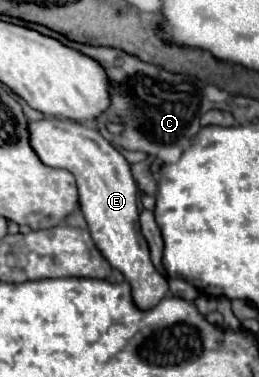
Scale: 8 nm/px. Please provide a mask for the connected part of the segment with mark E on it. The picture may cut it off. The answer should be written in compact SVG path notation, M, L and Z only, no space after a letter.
M45 118L39 122L29 122L29 134L31 146L47 166L65 168L75 176L79 188L79 208L85 216L93 244L99 248L101 256L131 284L135 306L139 310L157 306L157 302L167 296L169 284L151 264L149 246L139 232L137 184L123 154L113 144L109 144L95 128L75 120Z

